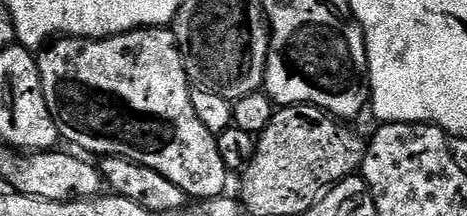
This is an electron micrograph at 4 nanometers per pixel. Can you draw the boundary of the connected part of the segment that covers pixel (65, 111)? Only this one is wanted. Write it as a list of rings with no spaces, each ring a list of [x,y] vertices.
[[[149,26],[145,30],[130,30],[127,34],[98,40],[60,37],[37,59],[44,96],[64,143],[72,142],[80,146],[75,147],[80,151],[88,150],[83,151],[88,155],[114,156],[140,162],[145,168],[153,168],[153,172],[161,172],[165,180],[177,184],[177,188],[184,190],[191,200],[221,198],[228,193],[229,171],[221,160],[216,135],[201,124],[197,112],[193,110],[193,83],[187,77],[174,29]]]

